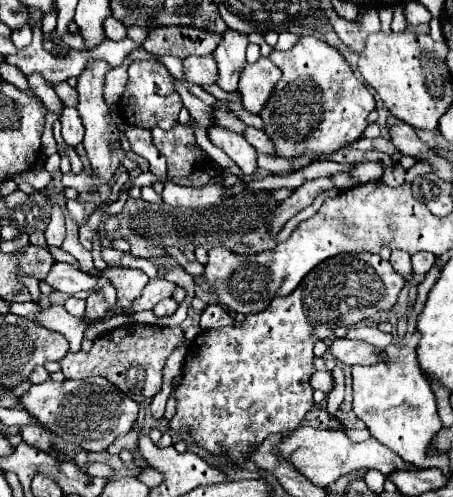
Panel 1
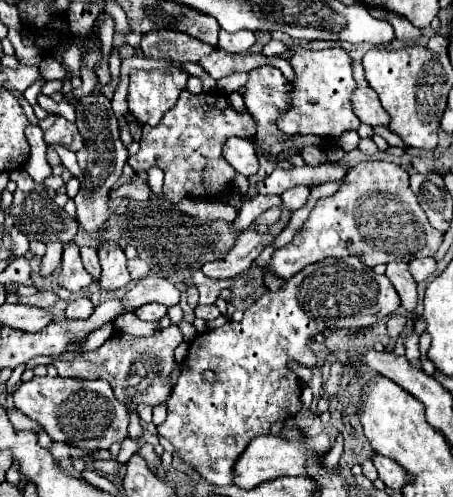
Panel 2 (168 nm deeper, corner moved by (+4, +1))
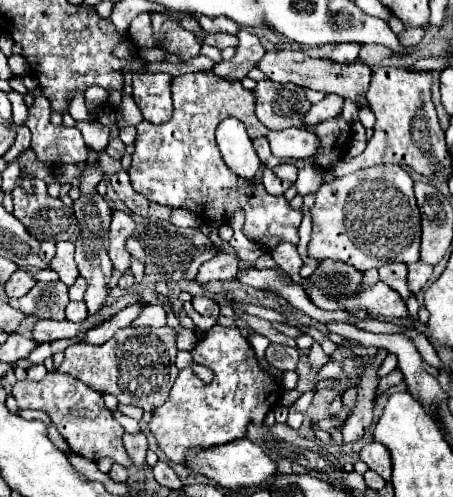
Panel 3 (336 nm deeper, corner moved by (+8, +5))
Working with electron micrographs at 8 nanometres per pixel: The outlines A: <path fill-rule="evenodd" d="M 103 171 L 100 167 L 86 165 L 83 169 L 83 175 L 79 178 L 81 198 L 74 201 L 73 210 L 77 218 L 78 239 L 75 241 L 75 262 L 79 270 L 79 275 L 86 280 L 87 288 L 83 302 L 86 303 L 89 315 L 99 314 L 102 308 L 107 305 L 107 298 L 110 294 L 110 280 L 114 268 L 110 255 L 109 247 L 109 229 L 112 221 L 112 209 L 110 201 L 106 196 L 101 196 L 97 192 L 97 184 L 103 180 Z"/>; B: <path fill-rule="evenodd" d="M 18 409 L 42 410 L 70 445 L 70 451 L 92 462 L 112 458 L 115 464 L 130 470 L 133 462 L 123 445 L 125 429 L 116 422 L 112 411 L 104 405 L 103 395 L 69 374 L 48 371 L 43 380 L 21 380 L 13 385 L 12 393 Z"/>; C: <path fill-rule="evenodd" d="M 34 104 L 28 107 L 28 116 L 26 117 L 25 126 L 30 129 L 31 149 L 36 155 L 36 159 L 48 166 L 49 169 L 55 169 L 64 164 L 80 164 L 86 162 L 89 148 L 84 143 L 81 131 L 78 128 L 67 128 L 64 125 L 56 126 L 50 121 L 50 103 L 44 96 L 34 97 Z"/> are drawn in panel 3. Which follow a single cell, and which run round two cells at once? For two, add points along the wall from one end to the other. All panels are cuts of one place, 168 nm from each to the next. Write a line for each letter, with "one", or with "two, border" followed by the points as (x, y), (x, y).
A: one
B: one
C: one

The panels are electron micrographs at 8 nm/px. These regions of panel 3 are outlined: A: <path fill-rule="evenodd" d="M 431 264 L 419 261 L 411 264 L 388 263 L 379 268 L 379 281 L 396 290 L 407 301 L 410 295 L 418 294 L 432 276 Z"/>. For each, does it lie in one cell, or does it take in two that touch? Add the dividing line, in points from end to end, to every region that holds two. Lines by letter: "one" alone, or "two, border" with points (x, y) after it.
A: two, border (407, 264), (406, 284), (412, 294)

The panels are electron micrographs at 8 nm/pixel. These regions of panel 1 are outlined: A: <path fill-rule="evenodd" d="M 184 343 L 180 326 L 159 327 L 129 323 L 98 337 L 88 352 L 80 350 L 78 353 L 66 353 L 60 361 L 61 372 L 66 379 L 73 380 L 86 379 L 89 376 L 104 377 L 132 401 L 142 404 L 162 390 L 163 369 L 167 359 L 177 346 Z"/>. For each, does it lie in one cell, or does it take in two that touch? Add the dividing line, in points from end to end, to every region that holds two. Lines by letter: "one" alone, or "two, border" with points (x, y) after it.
A: one

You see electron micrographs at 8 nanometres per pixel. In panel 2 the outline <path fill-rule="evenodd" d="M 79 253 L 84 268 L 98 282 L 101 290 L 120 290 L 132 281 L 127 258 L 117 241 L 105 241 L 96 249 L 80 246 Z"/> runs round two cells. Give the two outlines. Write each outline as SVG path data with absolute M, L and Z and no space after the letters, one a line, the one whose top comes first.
M105 241L97 249L101 276L97 280L101 290L120 290L132 281L127 267L127 258L117 241Z
M80 246L79 253L81 256L84 268L87 270L92 278L97 281L101 276L101 267L99 264L97 249L89 248L88 246Z

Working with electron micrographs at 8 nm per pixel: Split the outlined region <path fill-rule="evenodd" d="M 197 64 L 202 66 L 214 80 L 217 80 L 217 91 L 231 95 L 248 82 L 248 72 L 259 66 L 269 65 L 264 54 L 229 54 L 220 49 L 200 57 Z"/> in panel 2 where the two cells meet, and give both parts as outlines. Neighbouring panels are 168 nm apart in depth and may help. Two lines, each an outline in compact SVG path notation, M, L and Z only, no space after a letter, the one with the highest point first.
M220 49L200 57L197 64L202 66L214 80L220 80L235 72L250 72L253 68L269 65L269 59L264 54L229 54Z
M235 72L230 76L220 78L220 80L217 80L216 82L218 92L231 95L233 92L238 91L240 88L246 85L246 82L248 82L248 73Z

